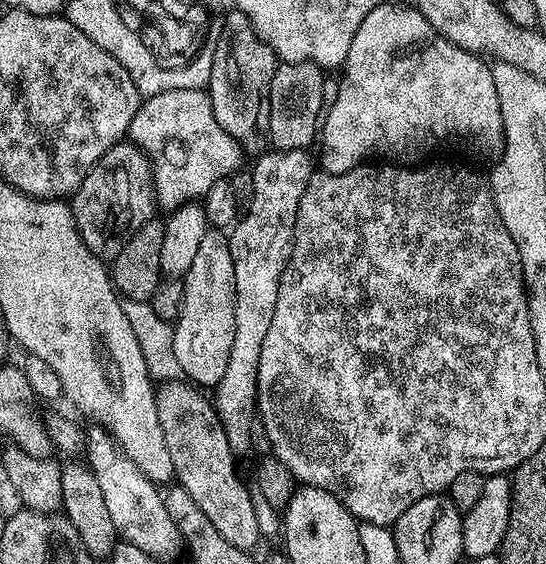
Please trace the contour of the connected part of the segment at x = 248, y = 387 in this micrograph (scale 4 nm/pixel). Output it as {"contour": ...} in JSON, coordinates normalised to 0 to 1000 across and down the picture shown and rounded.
{"contour":[[[559,262],[549,266],[489,266],[462,293],[465,342],[447,381],[419,413],[425,472],[432,493],[432,599],[425,599],[425,628],[418,628],[418,656],[390,690],[388,715],[418,770],[418,791],[432,805],[458,801],[462,748],[473,722],[473,658],[476,613],[505,551],[509,500],[531,436],[538,429],[538,395],[549,351],[579,303],[579,284]]]}

